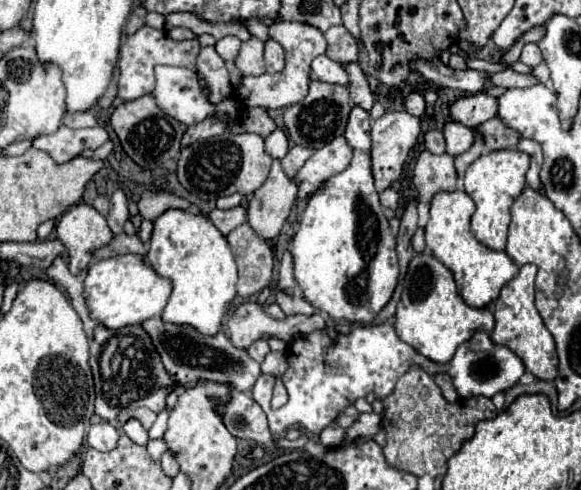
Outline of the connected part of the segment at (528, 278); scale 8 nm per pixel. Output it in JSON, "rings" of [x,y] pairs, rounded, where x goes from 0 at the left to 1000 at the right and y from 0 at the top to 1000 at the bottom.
{"rings":[[[916,539],[900,541],[886,569],[866,582],[859,610],[852,622],[852,671],[845,680],[845,692],[852,700],[862,700],[876,708],[907,749],[910,761],[917,761],[924,773],[952,778],[959,769],[959,720],[955,720],[955,692],[938,667],[924,627],[921,627],[921,567],[924,545]]]}

